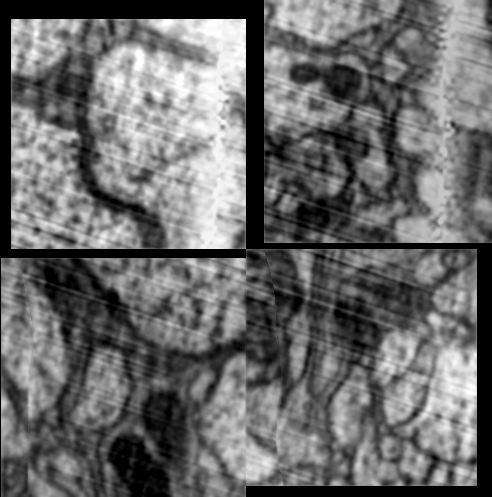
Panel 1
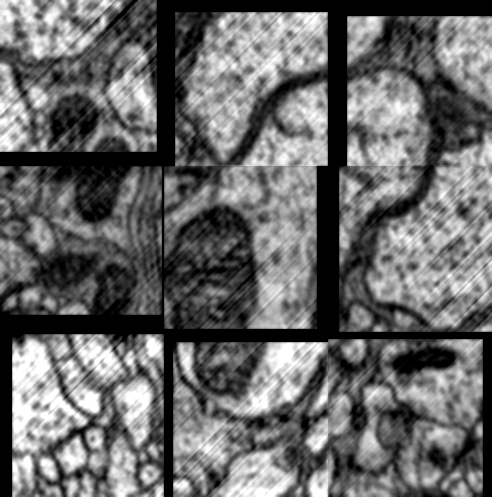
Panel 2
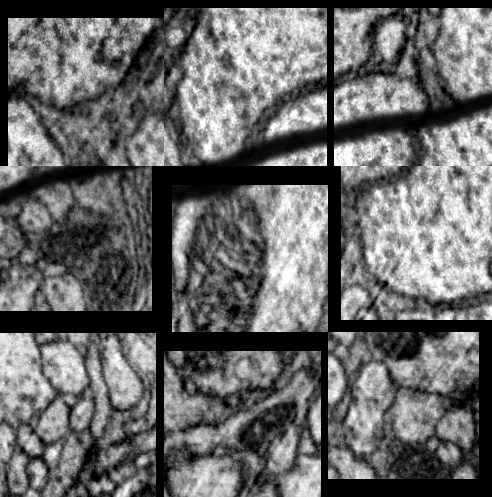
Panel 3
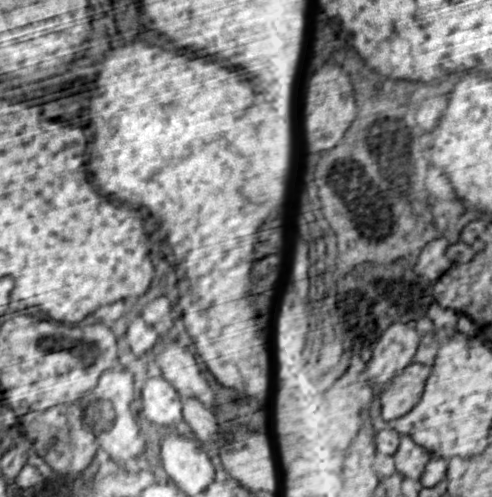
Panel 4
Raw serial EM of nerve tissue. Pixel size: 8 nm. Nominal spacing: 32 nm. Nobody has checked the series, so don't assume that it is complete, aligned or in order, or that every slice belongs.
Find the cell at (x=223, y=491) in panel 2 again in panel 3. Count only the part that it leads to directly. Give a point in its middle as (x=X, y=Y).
(x=209, y=482)

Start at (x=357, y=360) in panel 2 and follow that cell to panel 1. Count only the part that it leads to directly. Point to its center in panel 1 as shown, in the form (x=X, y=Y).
(x=394, y=66)

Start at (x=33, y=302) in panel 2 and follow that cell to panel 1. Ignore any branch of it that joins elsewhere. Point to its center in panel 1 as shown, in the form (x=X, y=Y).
(x=437, y=322)

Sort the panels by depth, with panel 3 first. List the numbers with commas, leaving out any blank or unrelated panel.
3, 1, 4, 2

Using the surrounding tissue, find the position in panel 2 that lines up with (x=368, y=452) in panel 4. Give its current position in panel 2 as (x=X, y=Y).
(x=115, y=447)

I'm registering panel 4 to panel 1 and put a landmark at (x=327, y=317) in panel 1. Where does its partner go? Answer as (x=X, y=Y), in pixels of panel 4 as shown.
(x=326, y=311)

